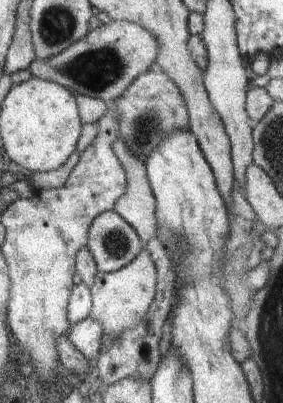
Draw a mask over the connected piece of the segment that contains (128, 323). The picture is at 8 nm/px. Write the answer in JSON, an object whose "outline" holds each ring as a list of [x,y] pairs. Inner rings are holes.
{"outline":[[[148,250],[142,252],[120,270],[103,273],[98,272],[92,284],[91,299],[92,310],[90,310],[90,320],[98,320],[102,324],[102,334],[104,343],[117,339],[124,330],[134,328],[140,318],[146,314],[148,307],[155,298],[157,288],[158,271],[154,266],[154,260],[150,258]]]}

